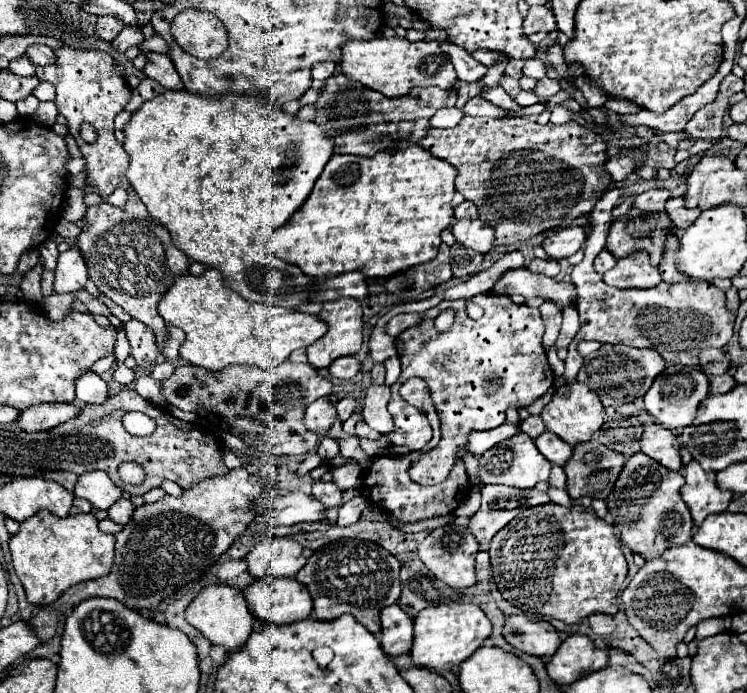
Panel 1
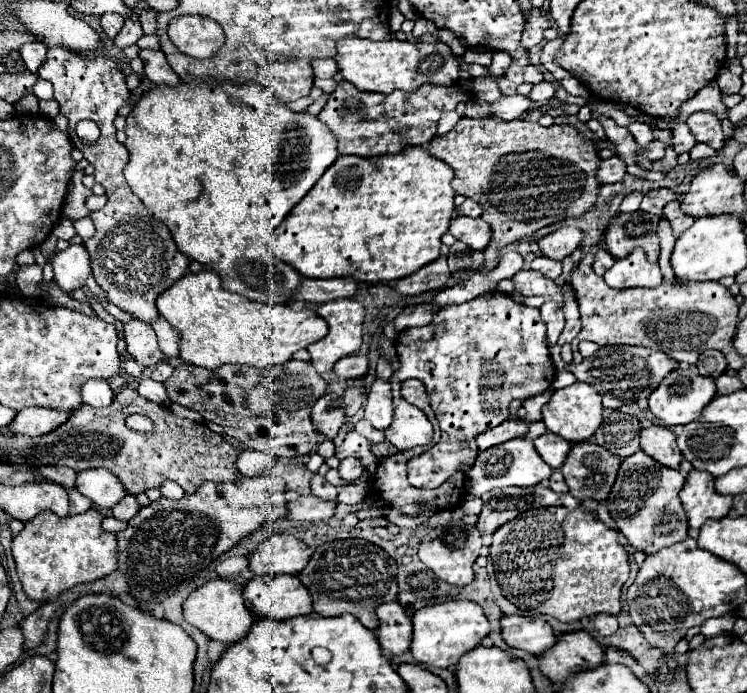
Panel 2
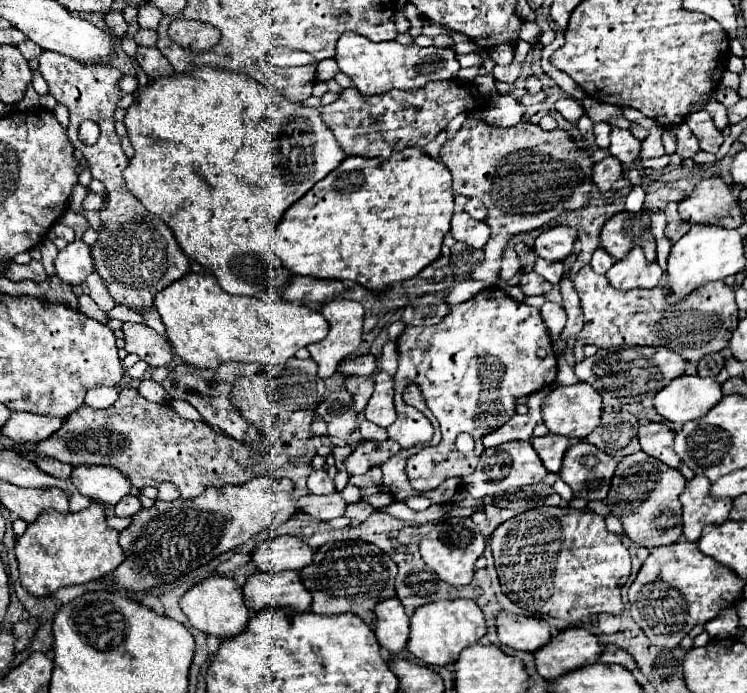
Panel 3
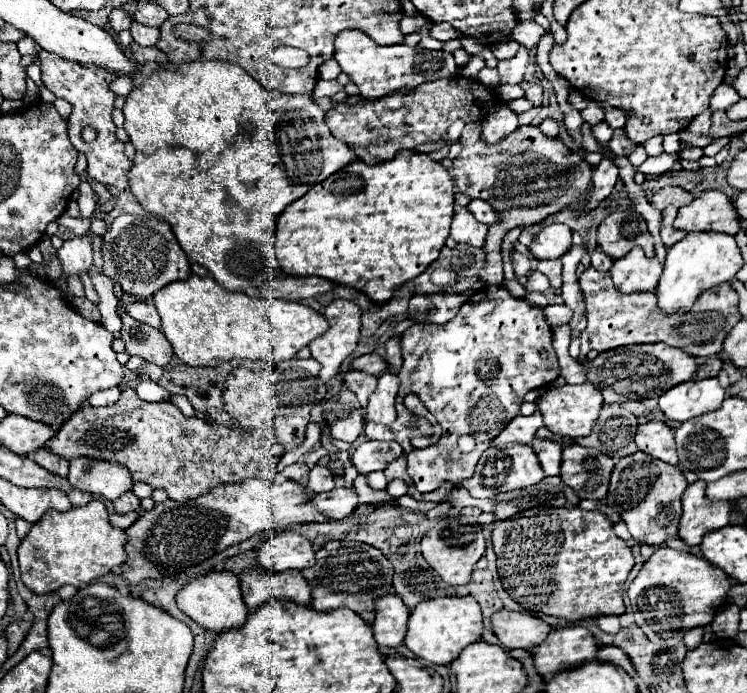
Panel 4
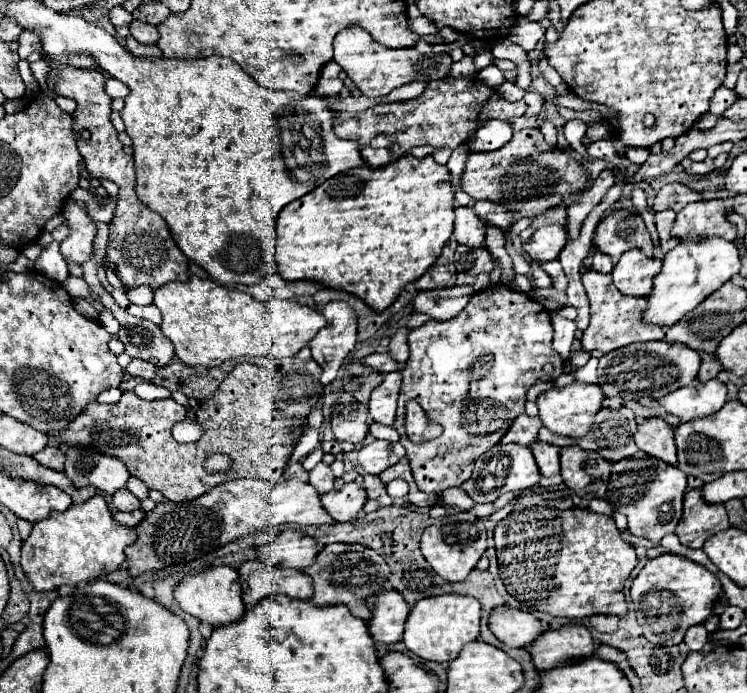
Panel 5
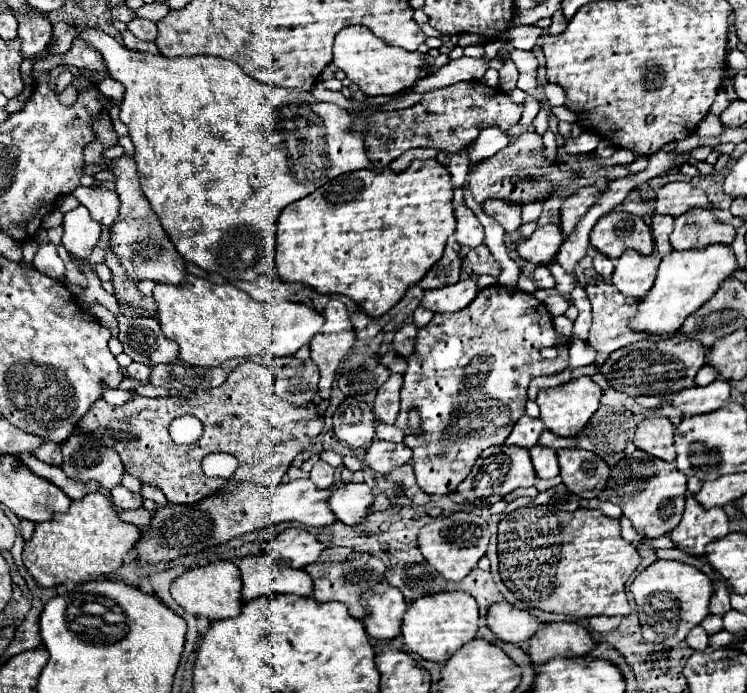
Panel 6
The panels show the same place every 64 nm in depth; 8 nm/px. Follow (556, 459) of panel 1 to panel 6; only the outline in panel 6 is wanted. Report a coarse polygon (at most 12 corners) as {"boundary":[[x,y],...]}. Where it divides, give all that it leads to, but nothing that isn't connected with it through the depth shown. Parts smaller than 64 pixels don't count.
{"boundary":[[536,444],[530,456],[538,478],[560,474],[556,452]]}

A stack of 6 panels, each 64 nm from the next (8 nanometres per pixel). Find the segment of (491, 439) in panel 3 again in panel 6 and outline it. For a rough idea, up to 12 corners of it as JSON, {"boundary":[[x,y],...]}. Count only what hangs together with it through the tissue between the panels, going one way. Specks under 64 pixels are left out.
{"boundary":[[522,416],[506,444],[532,448],[546,430],[538,418]]}

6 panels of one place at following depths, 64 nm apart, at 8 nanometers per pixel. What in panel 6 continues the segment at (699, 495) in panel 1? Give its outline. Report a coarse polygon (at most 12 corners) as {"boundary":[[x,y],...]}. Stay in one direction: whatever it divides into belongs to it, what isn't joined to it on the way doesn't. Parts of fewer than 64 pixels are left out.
{"boundary":[[692,496],[670,532],[676,548],[704,556],[728,534],[722,508],[704,510]]}

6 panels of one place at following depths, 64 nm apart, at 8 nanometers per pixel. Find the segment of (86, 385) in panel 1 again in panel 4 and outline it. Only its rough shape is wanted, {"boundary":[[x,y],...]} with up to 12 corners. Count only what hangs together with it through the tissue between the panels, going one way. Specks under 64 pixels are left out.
{"boundary":[[120,388],[96,392],[90,396],[92,406],[110,406],[118,402]]}

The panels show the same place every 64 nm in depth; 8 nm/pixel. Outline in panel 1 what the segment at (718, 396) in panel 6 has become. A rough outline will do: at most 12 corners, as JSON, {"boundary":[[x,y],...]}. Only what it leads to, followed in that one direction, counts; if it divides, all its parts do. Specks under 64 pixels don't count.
{"boundary":[[674,364],[644,396],[670,430],[690,426],[710,380]]}

